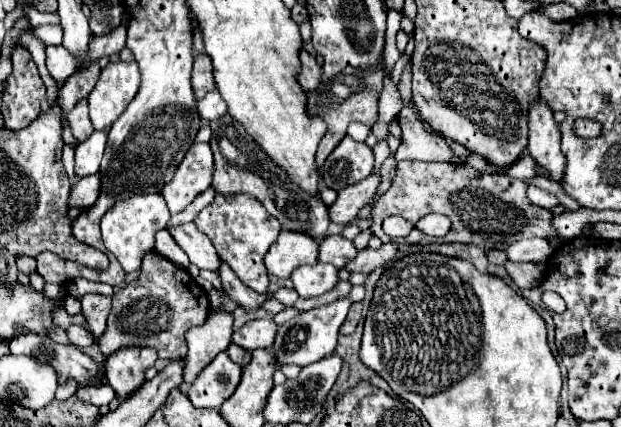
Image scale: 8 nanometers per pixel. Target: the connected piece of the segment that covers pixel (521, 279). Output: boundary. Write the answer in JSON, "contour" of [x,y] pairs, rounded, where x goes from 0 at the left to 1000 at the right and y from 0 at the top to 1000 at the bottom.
{"contour":[[[815,614],[812,628],[815,628],[818,646],[824,651],[824,660],[828,660],[834,674],[853,674],[853,670],[866,670],[866,660],[873,660],[876,632],[863,628],[857,614],[844,614],[844,618]]]}

